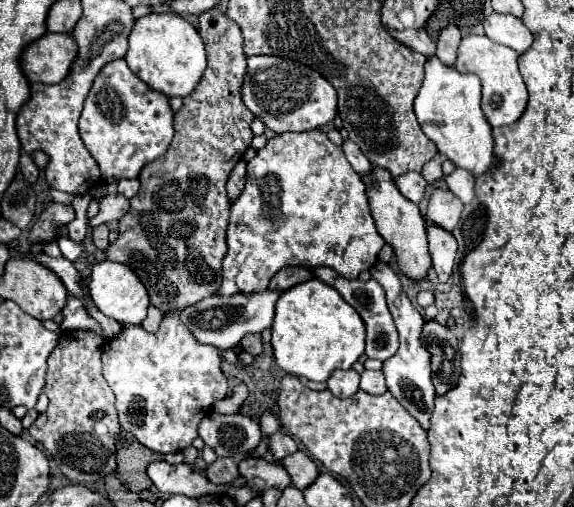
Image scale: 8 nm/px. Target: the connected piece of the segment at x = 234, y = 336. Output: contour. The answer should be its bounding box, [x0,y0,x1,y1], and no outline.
[178,289,280,351]

